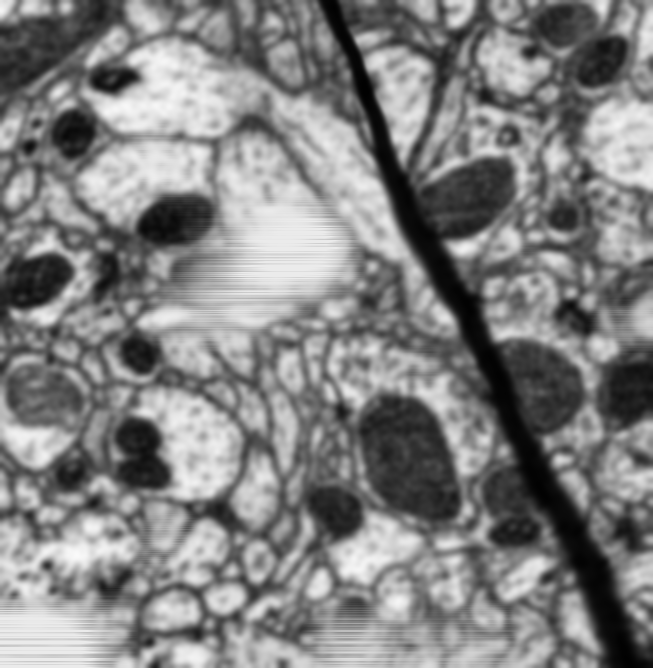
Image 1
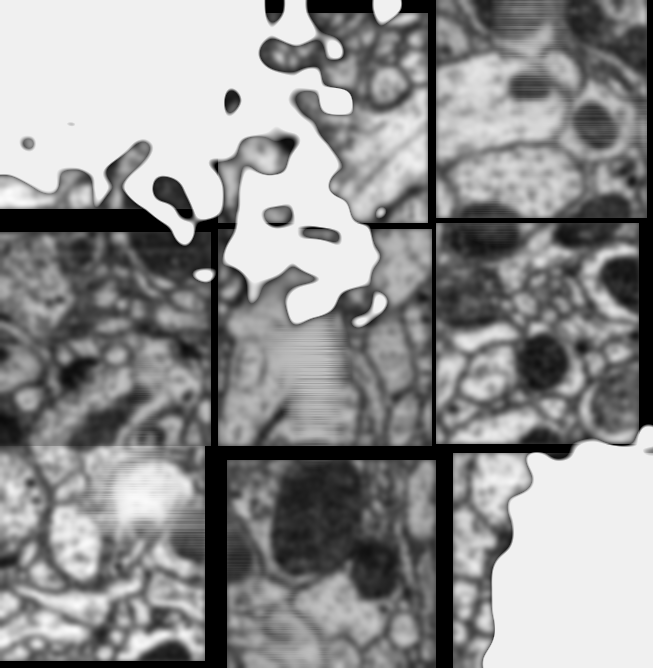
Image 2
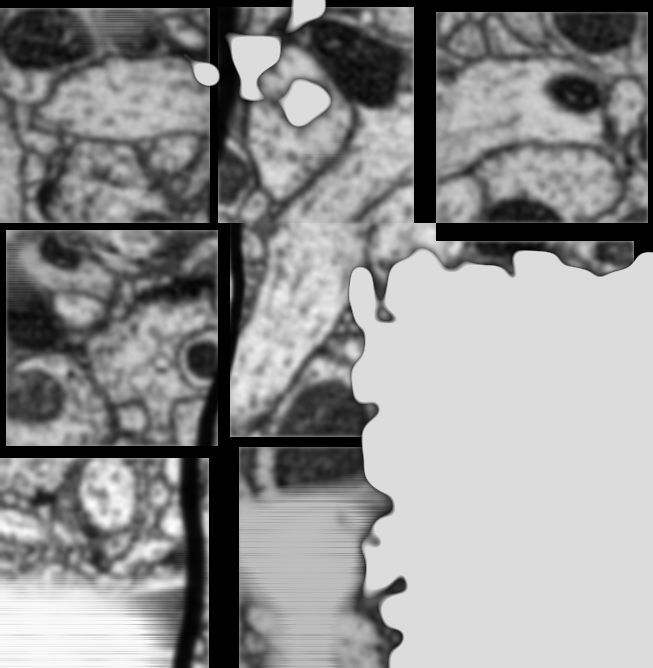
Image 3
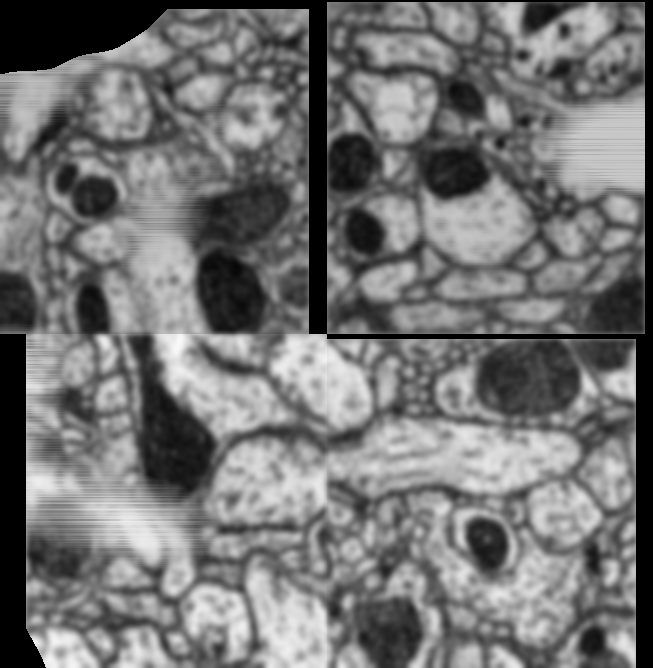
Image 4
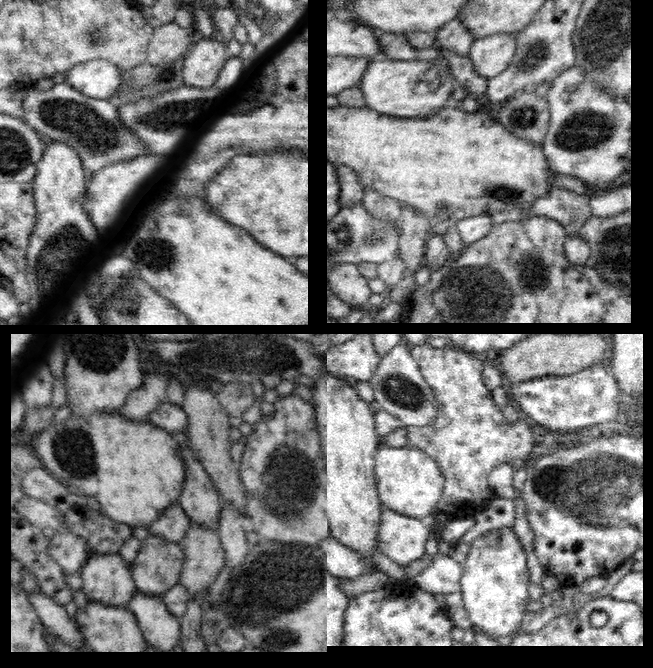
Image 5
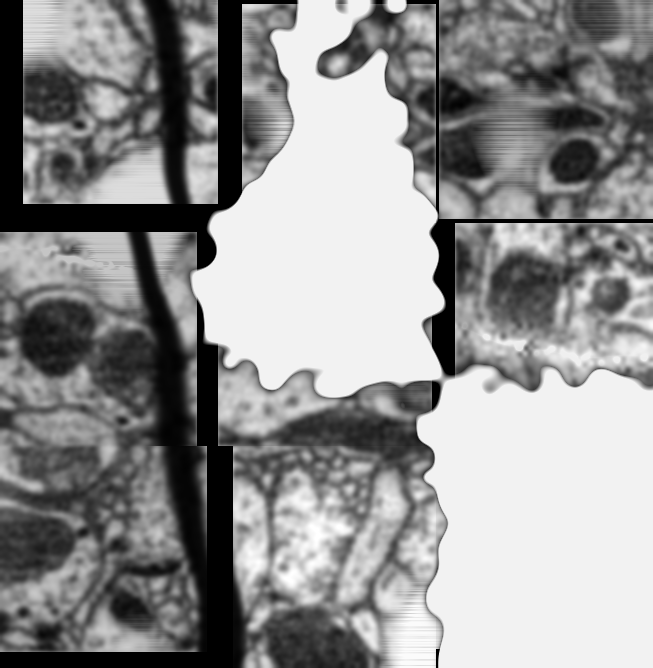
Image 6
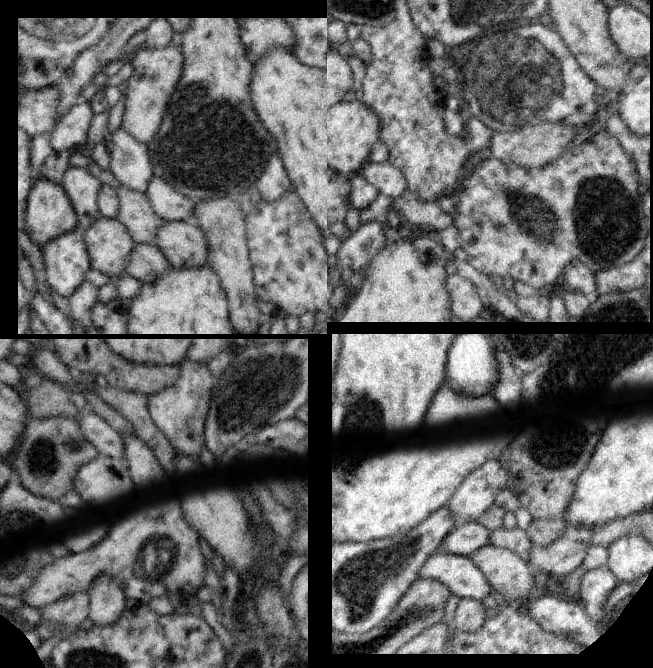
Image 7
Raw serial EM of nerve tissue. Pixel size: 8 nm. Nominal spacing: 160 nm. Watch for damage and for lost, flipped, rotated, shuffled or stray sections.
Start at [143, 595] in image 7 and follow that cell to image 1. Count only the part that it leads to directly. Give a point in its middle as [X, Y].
[21, 190]

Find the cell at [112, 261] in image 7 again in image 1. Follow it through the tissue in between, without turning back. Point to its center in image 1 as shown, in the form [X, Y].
[252, 500]

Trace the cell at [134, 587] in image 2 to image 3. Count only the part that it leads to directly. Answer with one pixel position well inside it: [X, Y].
[177, 521]

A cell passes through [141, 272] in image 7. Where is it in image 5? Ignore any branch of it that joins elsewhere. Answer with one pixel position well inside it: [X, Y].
[170, 524]

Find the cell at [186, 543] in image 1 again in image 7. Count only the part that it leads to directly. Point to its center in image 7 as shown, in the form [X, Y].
[65, 263]

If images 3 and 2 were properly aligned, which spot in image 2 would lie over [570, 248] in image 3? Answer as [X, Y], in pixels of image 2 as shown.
[534, 236]

